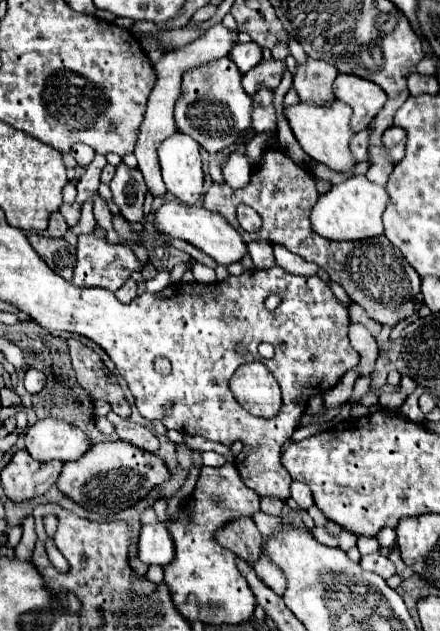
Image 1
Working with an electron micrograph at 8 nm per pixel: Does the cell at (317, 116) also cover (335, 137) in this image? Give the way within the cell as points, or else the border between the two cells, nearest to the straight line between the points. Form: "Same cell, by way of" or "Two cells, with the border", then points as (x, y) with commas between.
Same cell, by way of (329, 125)

